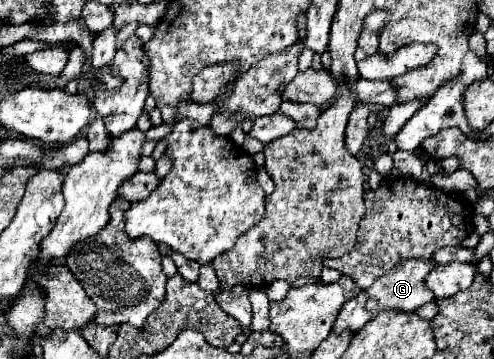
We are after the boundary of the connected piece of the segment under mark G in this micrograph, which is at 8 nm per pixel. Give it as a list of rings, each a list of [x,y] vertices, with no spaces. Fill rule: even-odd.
[[[402,260],[400,264],[396,264],[396,268],[392,268],[388,274],[380,276],[374,280],[374,284],[368,290],[362,290],[356,298],[348,300],[336,322],[332,332],[358,332],[360,328],[364,328],[364,324],[368,324],[368,320],[376,318],[380,312],[384,310],[400,310],[400,312],[412,312],[418,306],[432,302],[434,296],[428,288],[424,288],[424,276],[436,266],[434,260]]]

